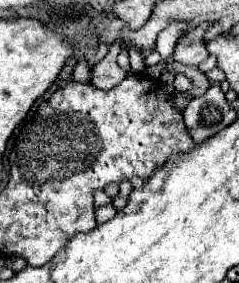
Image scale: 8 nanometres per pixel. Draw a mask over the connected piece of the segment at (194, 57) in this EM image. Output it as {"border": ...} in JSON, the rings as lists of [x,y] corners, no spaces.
{"border":[[[201,25],[177,41],[175,53],[173,53],[173,59],[177,63],[197,67],[199,63],[203,63],[209,57],[207,49],[205,49],[205,41],[203,41],[203,31],[205,31],[205,27]]]}

